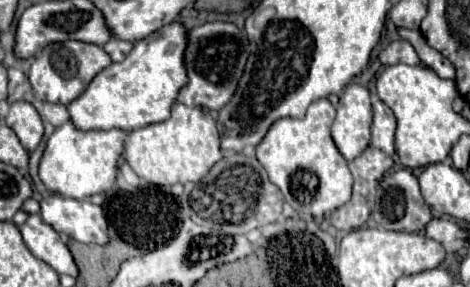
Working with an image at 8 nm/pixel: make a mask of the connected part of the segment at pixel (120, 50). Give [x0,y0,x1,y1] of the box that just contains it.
[104,38,132,62]

